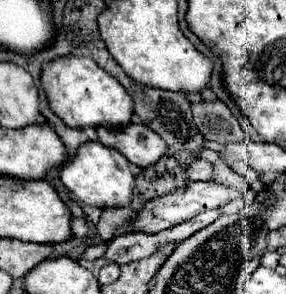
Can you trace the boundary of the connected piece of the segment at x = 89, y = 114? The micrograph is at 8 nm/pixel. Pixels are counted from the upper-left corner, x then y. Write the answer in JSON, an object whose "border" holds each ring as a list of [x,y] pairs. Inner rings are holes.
{"border":[[[61,56],[49,60],[41,68],[41,86],[47,94],[49,108],[57,114],[67,126],[109,126],[125,128],[133,116],[133,100],[127,90],[105,72],[95,60],[79,56]]]}

